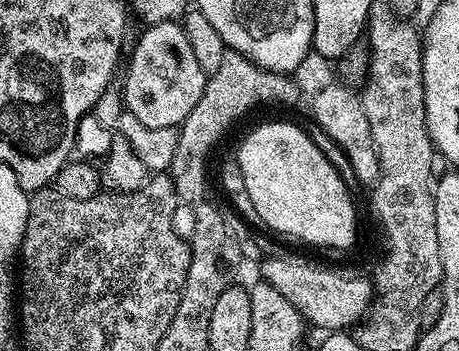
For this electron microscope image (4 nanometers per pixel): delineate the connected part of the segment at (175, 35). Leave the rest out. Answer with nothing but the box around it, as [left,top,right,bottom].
[120,21,207,128]

